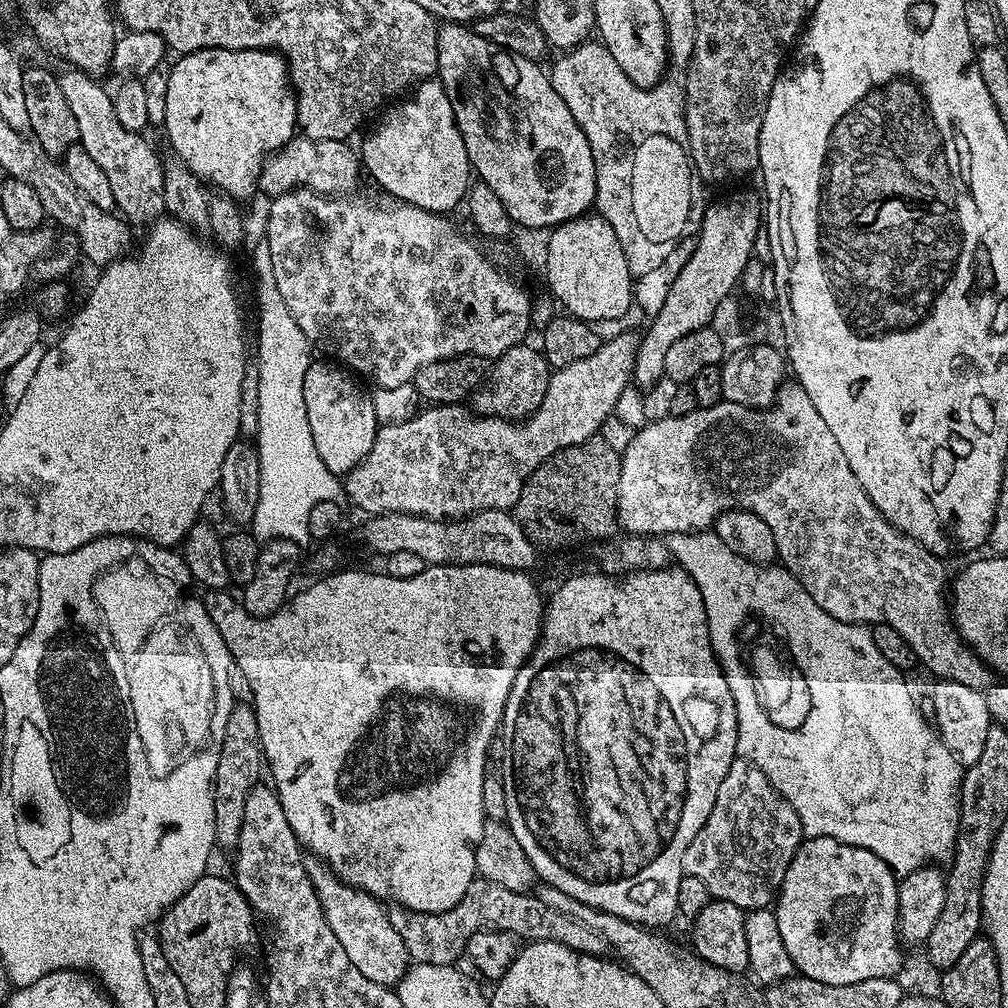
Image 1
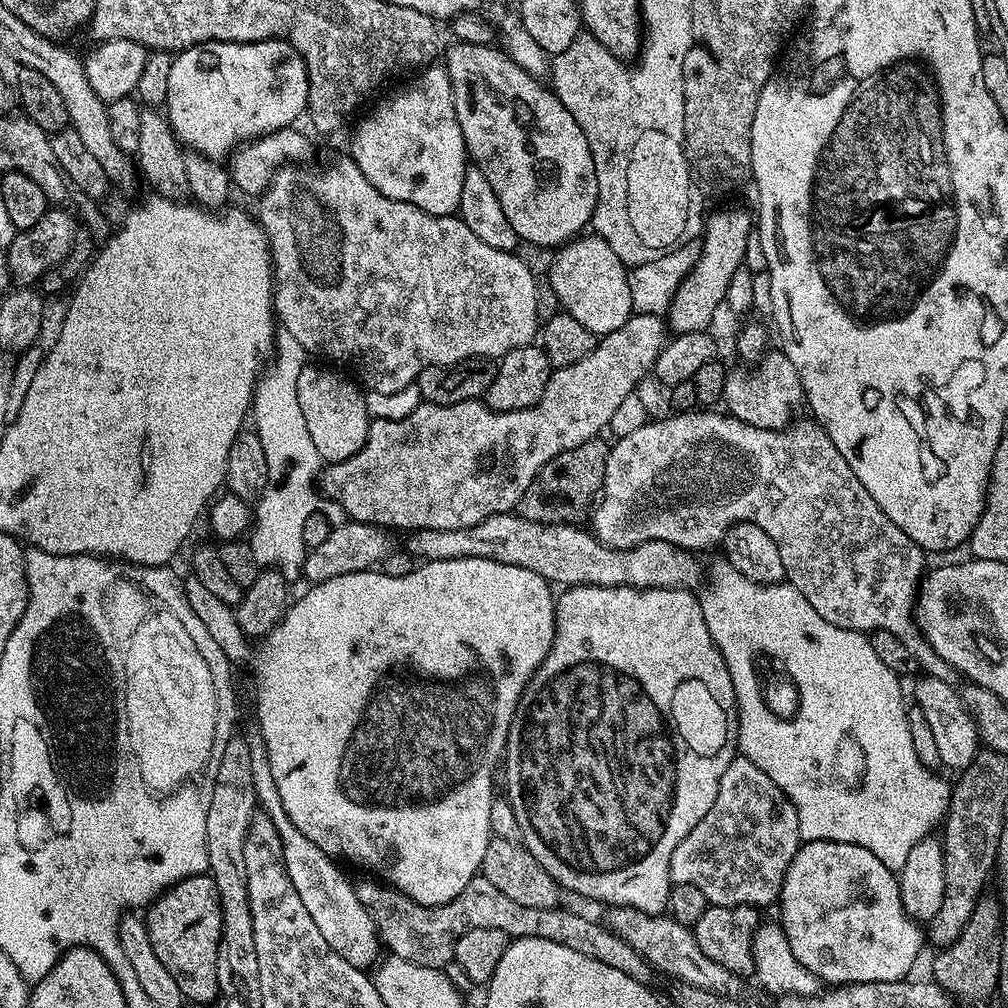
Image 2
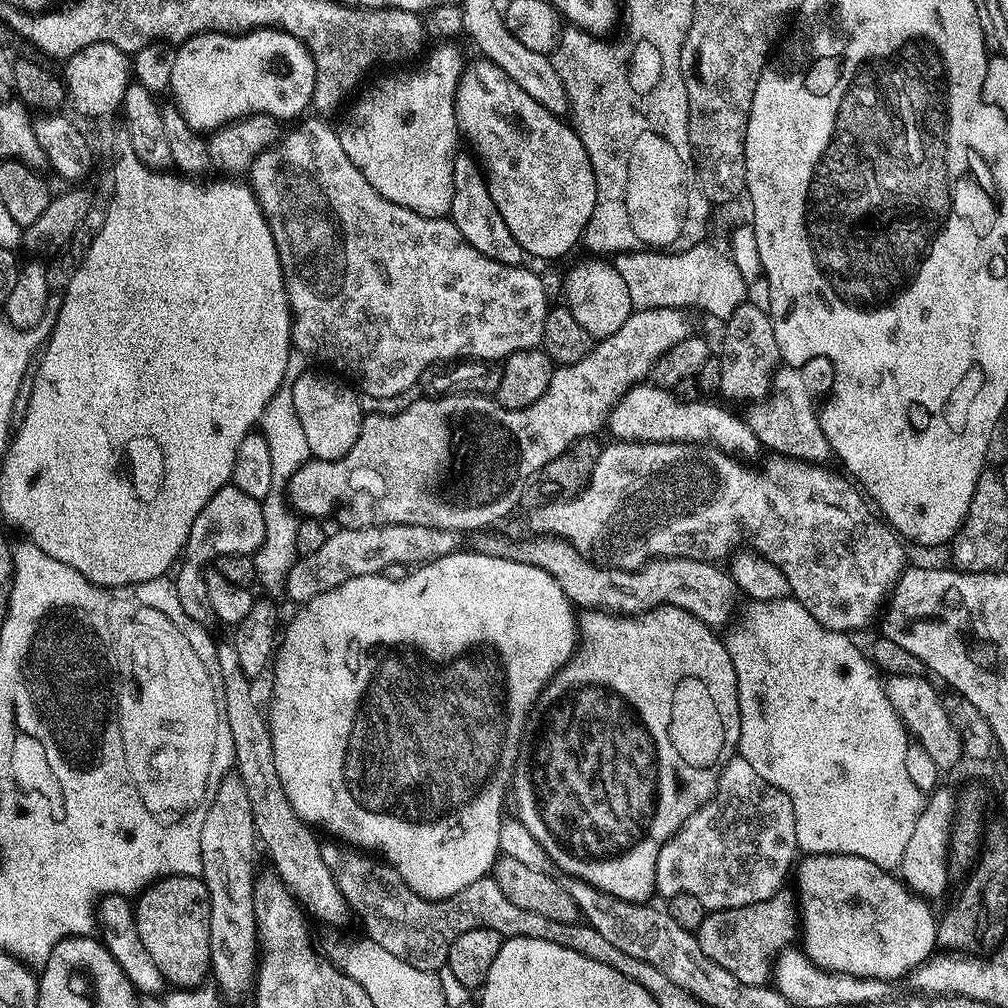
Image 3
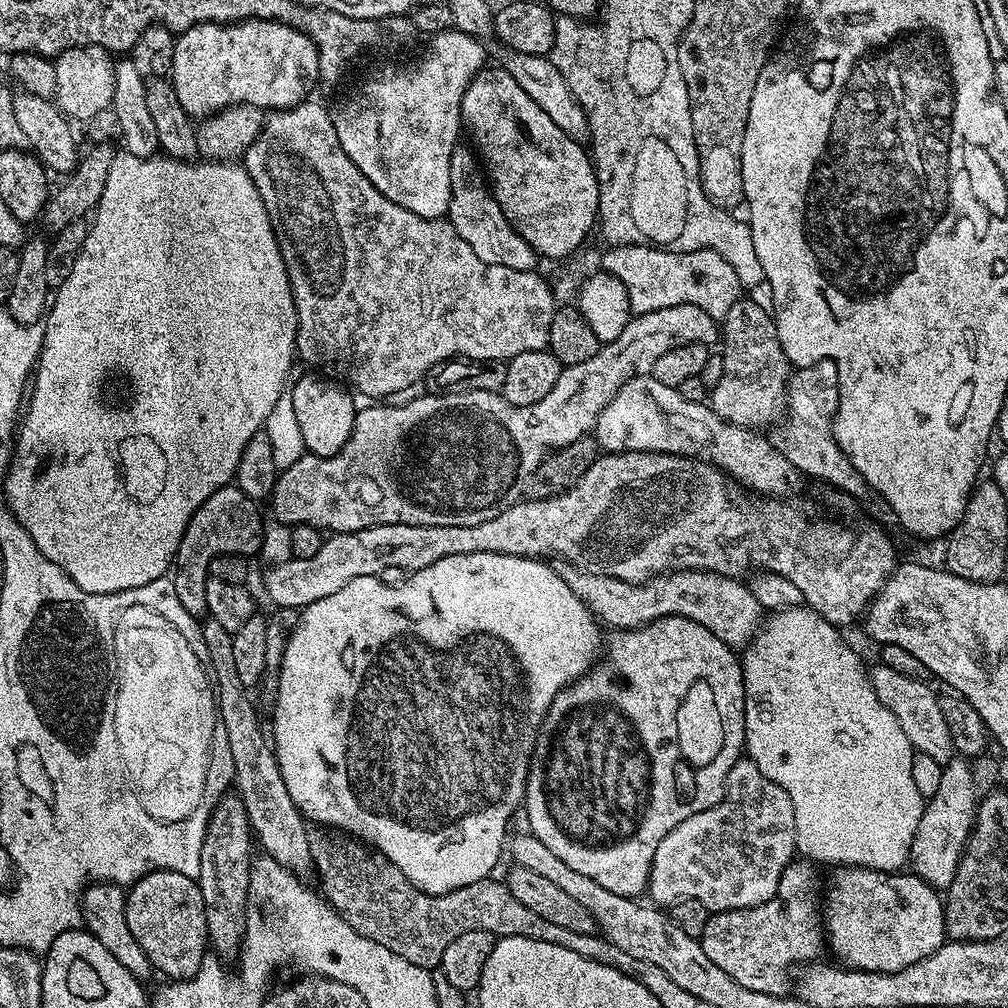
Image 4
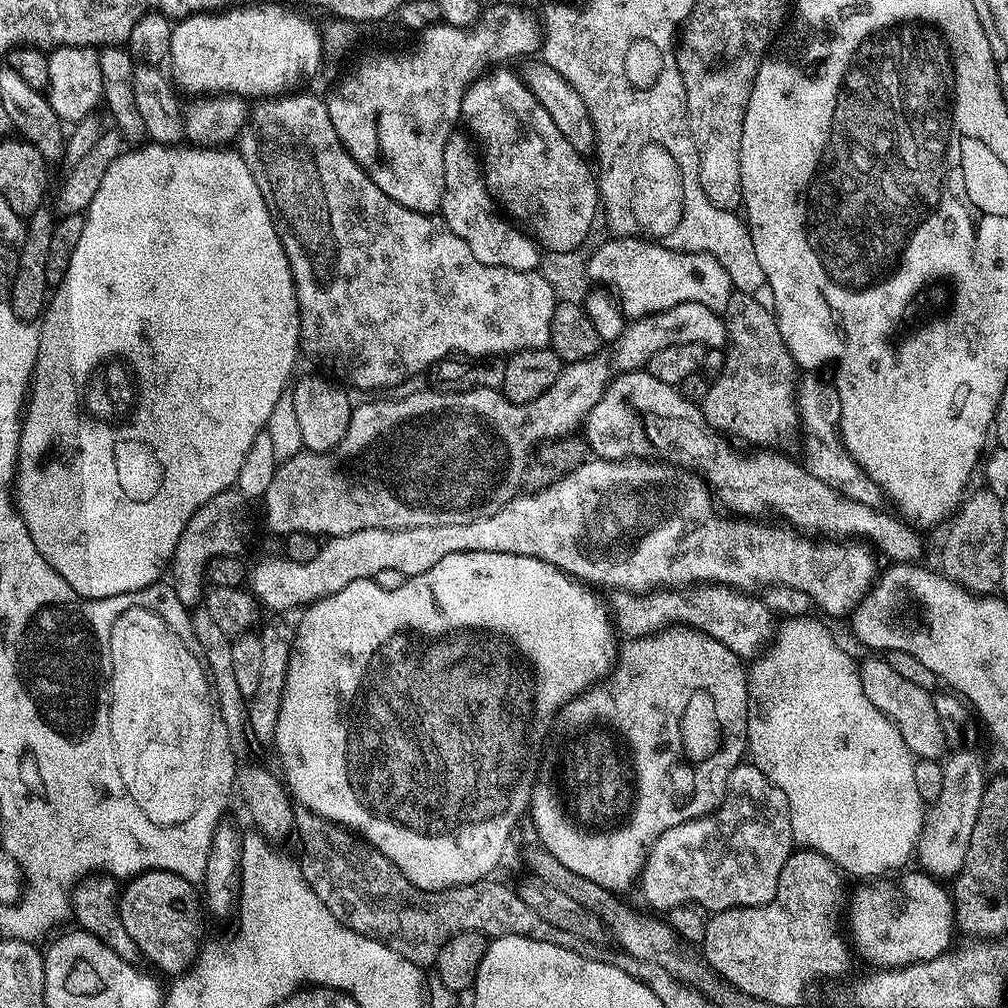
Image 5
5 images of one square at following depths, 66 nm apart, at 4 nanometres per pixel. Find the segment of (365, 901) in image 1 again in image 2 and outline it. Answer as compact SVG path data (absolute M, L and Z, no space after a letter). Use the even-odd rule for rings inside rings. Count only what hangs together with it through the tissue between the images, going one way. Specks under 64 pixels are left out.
M249 735L247 742L252 748L250 774L254 774L256 802L263 815L269 816L278 830L286 874L294 890L302 898L302 904L309 911L310 918L314 918L314 926L322 930L322 938L330 942L332 949L342 958L346 958L350 966L371 969L382 956L382 945L376 934L374 918L356 896L353 881L348 881L340 873L341 865L333 857L327 856L321 848L314 846L314 842L310 842L310 838L306 838L306 834L302 834L302 830L298 830L294 822L290 822L282 806L282 798L278 798L278 786L274 782L274 774L270 774L270 762L264 755L264 746L259 735Z

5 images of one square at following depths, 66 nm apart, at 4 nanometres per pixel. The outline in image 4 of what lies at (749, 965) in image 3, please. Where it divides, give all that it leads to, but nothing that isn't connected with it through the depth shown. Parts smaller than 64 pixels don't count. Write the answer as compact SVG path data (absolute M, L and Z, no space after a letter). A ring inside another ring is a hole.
M794 858L786 866L780 879L780 891L765 904L753 908L739 908L733 912L711 913L706 922L706 930L698 937L702 950L706 950L706 958L714 962L714 966L726 970L738 986L746 986L746 990L758 990L762 994L784 996L788 991L788 967L799 960L808 960L815 954L812 945L812 868L813 865L804 858Z

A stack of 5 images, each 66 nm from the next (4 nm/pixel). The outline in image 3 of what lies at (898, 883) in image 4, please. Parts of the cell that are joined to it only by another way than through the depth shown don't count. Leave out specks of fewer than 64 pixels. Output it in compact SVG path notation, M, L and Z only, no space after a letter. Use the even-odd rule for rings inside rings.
M818 852L805 855L803 859L794 872L795 891L798 893L798 924L802 929L802 940L804 936L802 949L817 967L828 972L860 976L862 979L892 982L899 976L907 977L937 951L937 913L932 913L928 905L931 903L927 899L908 889L889 869L874 866L874 862L861 856L842 852Z

